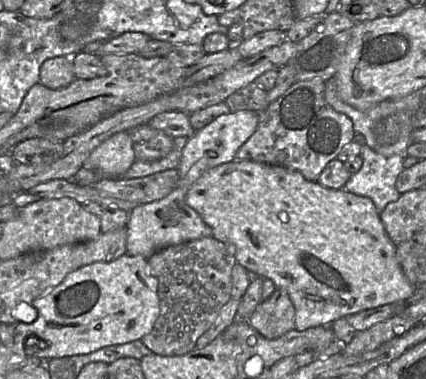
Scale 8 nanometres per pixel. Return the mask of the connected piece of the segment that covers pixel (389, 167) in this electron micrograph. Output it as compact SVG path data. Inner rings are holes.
M362 144L360 156L363 159L362 167L351 175L344 189L369 197L380 213L401 195L396 188L396 179L405 169L404 157L402 155L386 157L366 144Z

